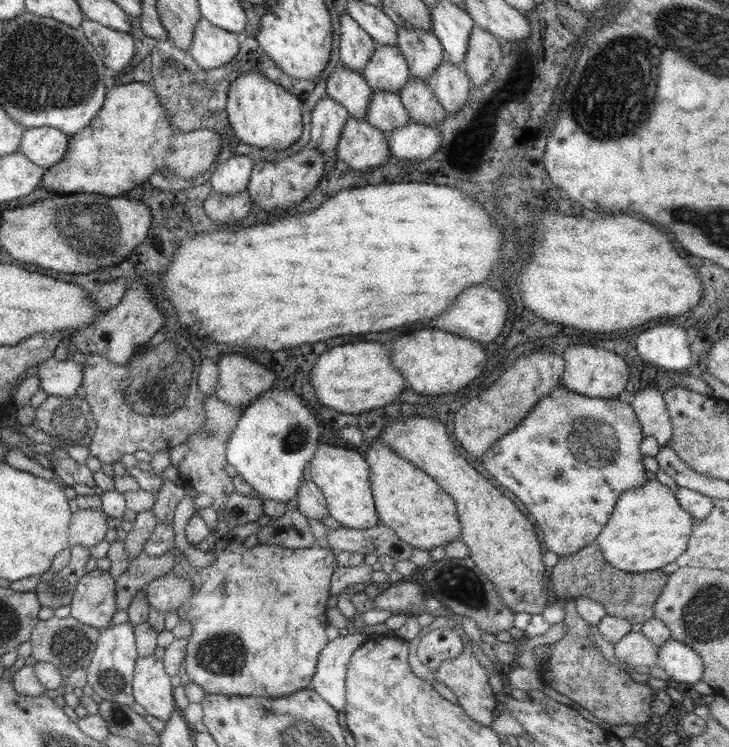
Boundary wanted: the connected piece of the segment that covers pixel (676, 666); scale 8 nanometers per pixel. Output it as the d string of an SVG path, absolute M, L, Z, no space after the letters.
M672 637L660 645L657 666L663 668L670 679L692 684L702 680L705 667L697 652Z

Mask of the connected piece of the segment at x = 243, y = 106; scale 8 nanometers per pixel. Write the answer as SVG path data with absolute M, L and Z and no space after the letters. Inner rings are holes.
M260 72L240 74L228 89L227 115L242 142L264 150L289 150L303 133L302 99Z

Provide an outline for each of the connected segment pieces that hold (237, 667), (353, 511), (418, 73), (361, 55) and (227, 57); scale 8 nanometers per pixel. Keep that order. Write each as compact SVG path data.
M228 539L224 549L216 550L215 561L205 568L194 568L180 548L172 551L176 564L170 573L190 579L194 595L177 610L182 621L192 624L186 648L186 673L190 682L210 694L236 696L285 697L308 689L322 649L329 643L326 636L326 603L330 598L332 574L338 566L335 551L318 544L310 548L290 548L280 544L257 544L247 548Z
M320 442L310 462L311 481L322 489L328 514L346 528L369 529L379 523L370 475L372 471L365 457L350 446L340 447Z
M398 27L397 45L409 64L411 76L424 82L445 60L444 49L433 31Z
M347 12L342 13L340 22L341 41L337 52L340 63L352 71L362 73L379 44Z
M202 17L196 23L188 53L200 68L220 68L236 57L241 41L241 35L222 30Z

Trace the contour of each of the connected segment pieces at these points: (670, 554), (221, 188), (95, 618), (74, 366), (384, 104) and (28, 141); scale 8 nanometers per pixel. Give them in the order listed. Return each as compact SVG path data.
M658 479L648 480L644 486L636 486L620 495L595 542L606 562L614 568L624 572L648 572L676 562L688 547L692 527L694 518L680 506L674 490Z
M244 154L232 156L218 163L210 180L212 192L232 195L246 190L254 165L254 159Z
M96 569L78 581L71 602L71 616L101 631L110 628L116 614L116 581L109 571Z
M52 357L39 362L35 367L40 389L47 395L68 398L82 394L83 365L72 359L56 360Z
M373 90L366 119L389 136L392 130L406 125L411 118L398 93Z
M54 127L26 128L20 152L34 164L49 169L64 159L70 136Z

